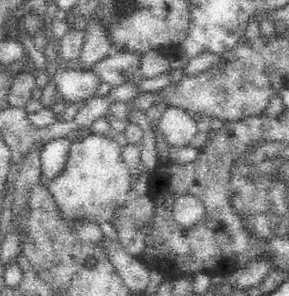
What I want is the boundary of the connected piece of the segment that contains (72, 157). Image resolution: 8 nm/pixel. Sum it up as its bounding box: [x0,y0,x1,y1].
[48,134,134,224]

